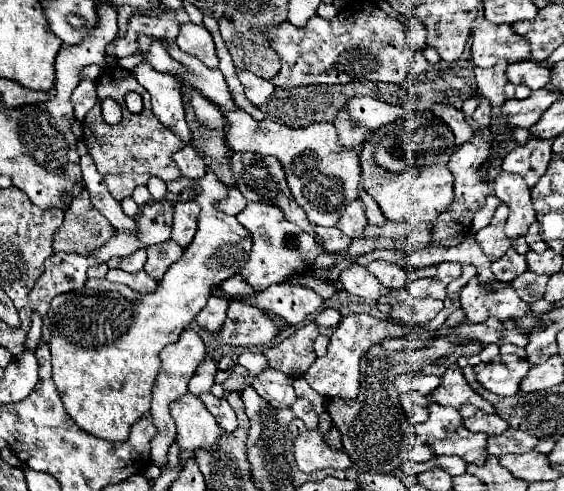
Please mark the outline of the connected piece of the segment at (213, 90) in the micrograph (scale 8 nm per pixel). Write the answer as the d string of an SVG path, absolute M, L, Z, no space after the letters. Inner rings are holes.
M168 42L168 44L170 44L170 52L174 54L172 58L178 60L180 64L184 64L190 70L190 74L184 76L184 80L188 80L188 84L196 86L208 100L218 104L224 112L238 110L236 102L232 100L228 86L226 86L226 80L224 80L222 72L218 72L218 68L212 70L206 64L202 64L200 60L196 60L194 56L182 52L174 42Z

